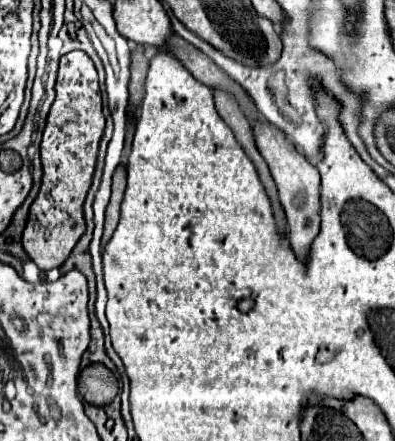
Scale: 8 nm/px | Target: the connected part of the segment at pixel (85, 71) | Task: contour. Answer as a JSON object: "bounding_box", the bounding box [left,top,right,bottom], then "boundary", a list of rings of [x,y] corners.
{"bounding_box":[23,51,106,271],"boundary":[[[71,51],[61,57],[55,91],[57,97],[49,111],[41,141],[43,183],[23,231],[23,247],[43,271],[59,268],[85,233],[83,201],[91,187],[99,141],[106,123],[97,71],[83,51]]]}

